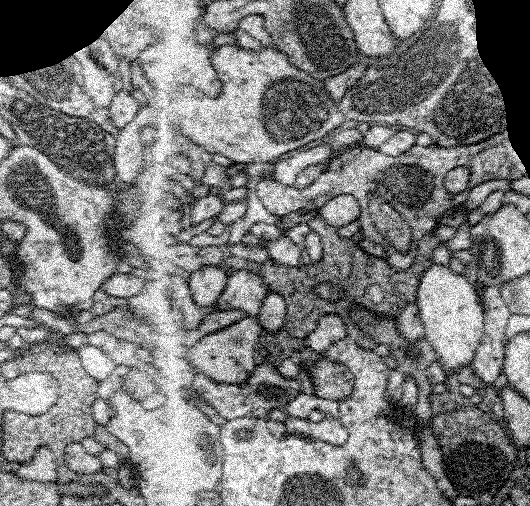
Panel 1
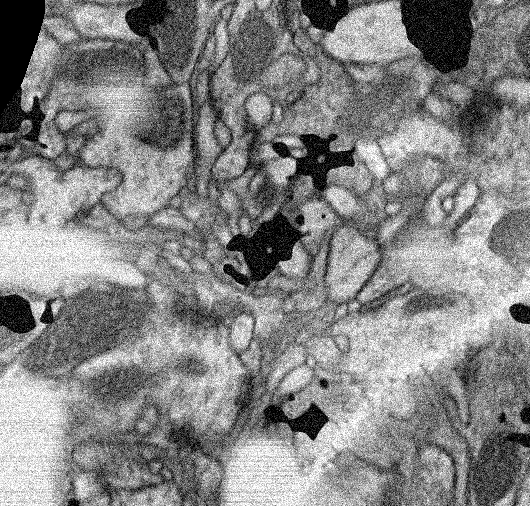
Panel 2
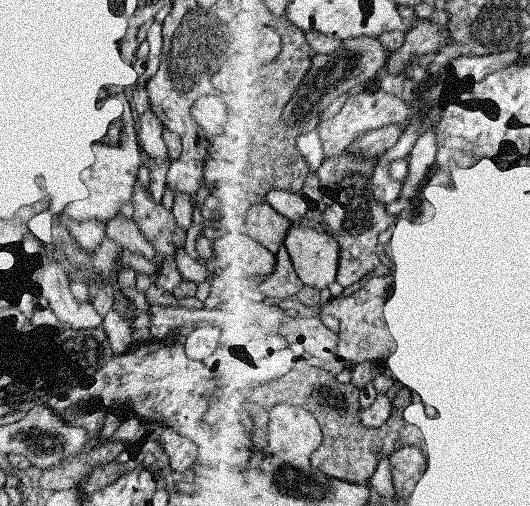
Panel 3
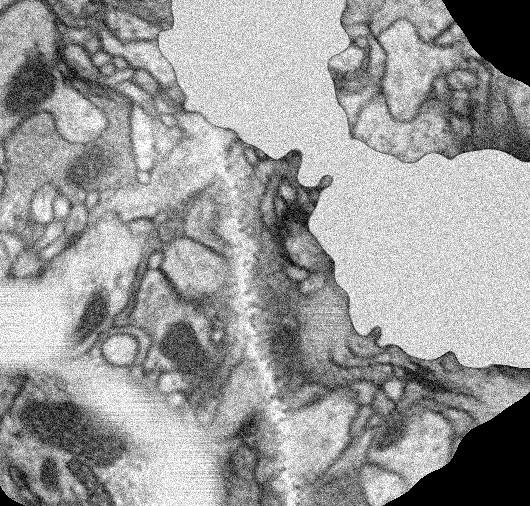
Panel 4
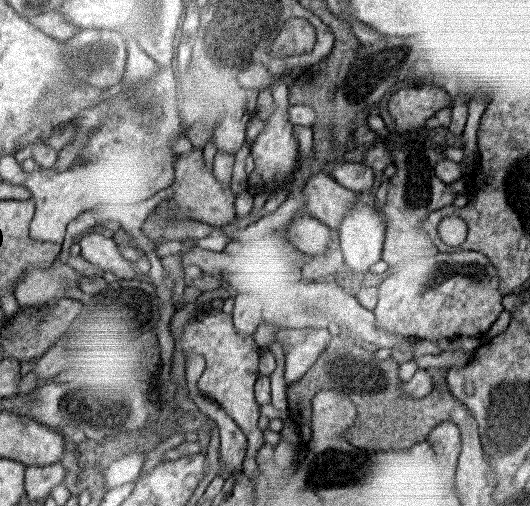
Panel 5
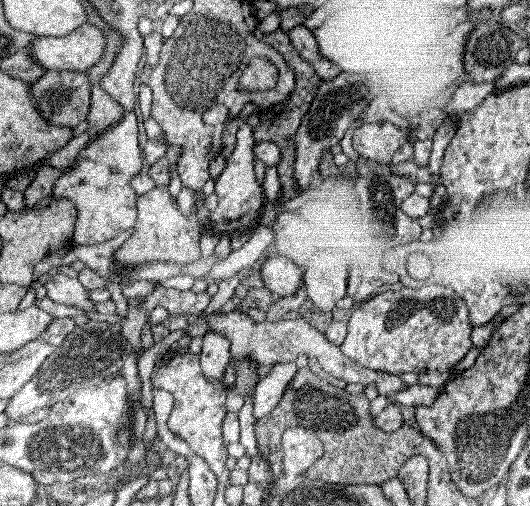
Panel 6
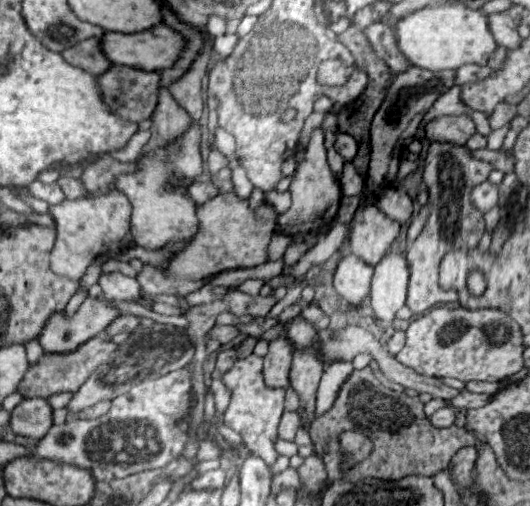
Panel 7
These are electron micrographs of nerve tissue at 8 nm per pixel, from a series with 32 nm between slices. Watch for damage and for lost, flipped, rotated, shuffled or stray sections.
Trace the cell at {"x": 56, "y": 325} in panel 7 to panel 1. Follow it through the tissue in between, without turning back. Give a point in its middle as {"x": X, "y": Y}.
{"x": 99, "y": 47}

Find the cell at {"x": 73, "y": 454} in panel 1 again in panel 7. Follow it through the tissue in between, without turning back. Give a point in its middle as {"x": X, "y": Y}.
{"x": 444, "y": 418}

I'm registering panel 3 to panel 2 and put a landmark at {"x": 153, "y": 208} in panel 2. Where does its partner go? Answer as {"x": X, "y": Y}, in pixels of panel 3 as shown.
{"x": 106, "y": 215}

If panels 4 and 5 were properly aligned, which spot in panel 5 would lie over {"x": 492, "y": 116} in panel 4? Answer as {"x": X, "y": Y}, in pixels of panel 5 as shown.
{"x": 56, "y": 105}

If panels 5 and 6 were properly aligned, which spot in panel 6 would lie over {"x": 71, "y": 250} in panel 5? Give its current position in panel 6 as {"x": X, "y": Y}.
{"x": 37, "y": 292}

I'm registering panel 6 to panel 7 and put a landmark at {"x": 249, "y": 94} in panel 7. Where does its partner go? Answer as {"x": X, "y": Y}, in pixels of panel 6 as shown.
{"x": 177, "y": 90}

